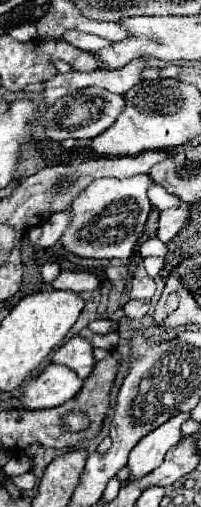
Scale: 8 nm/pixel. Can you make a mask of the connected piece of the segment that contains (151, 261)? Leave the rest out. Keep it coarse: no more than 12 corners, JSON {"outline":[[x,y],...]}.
{"outline":[[163,257],[143,259],[145,271],[155,277],[163,267]]}

